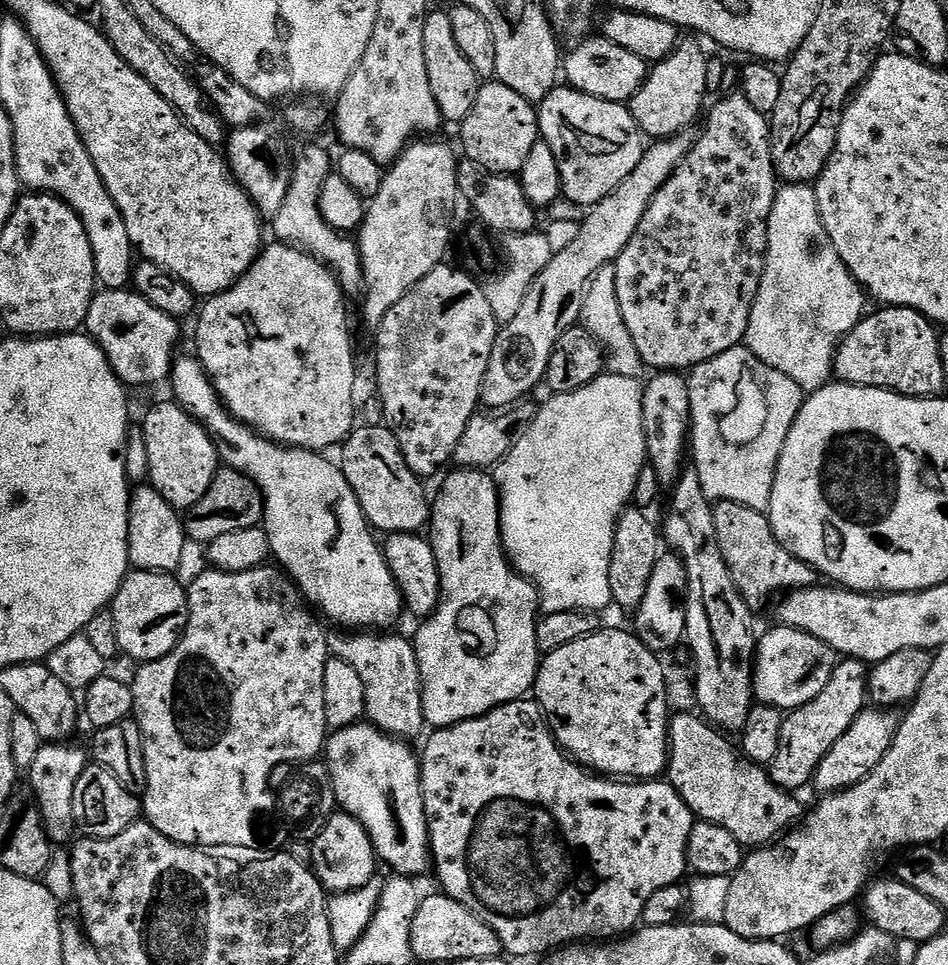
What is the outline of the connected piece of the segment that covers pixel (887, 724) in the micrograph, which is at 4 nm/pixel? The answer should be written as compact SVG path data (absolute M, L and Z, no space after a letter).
M879 706L865 707L863 712L854 718L850 730L830 746L826 758L818 766L814 777L814 788L820 794L831 794L844 792L847 788L853 788L855 784L861 784L865 778L882 762L882 758L890 750L892 739L896 736L896 729L899 728L901 717L892 710L885 710Z

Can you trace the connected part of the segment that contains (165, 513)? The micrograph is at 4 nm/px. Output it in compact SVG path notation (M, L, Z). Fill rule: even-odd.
M140 486L131 493L128 501L128 563L137 572L166 572L175 573L176 567L184 560L184 544L186 533L181 513L158 494L158 490L151 486Z

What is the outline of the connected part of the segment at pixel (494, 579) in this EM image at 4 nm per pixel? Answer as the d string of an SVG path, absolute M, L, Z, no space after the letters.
M484 470L455 471L445 478L440 493L434 496L430 504L430 539L440 571L440 601L436 611L421 623L424 625L417 630L416 636L414 635L414 647L422 682L424 722L433 729L452 728L455 724L485 716L487 712L493 712L496 708L509 704L512 700L527 697L533 691L536 672L540 669L542 659L542 653L536 645L536 622L541 615L540 595L536 593L536 587L512 567L508 553L504 550L504 540L500 537L500 491L496 489L495 479Z

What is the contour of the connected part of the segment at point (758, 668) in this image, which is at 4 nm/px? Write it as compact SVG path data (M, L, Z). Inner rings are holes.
M775 626L759 637L756 659L752 665L752 694L761 704L769 704L781 710L806 706L818 694L822 694L826 682L834 674L838 657L826 642L818 642L814 634L806 634L797 628Z

